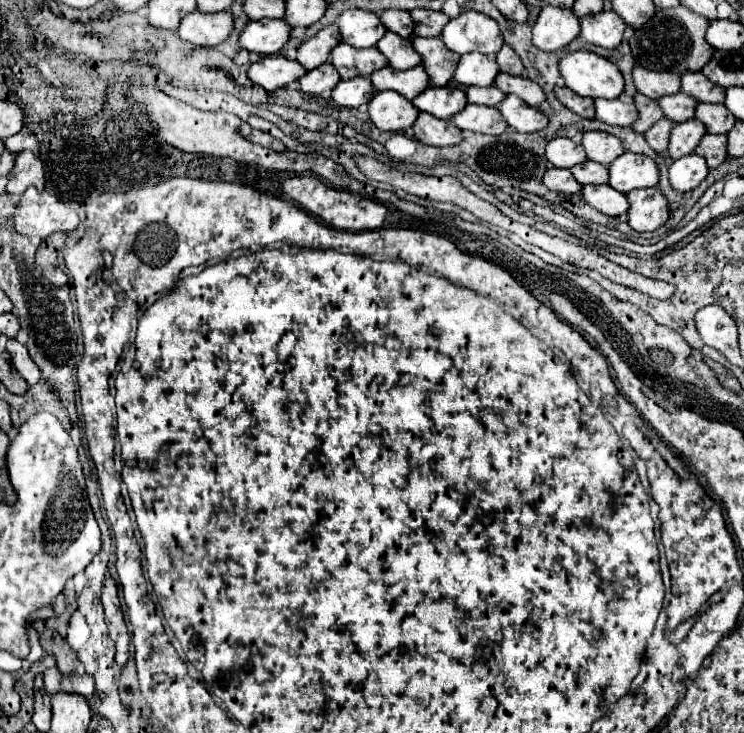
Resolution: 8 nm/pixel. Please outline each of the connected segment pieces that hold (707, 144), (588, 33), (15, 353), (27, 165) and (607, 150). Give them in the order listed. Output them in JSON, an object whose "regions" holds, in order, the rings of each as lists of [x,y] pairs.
{"regions":[[[[705,134],[695,152],[707,160],[709,168],[717,168],[727,158],[727,136],[725,134],[721,136]]],[[[613,10],[581,18],[581,38],[601,48],[617,48],[621,44],[625,28],[625,22],[621,22]]],[[[7,340],[7,352],[11,354],[11,362],[17,368],[17,372],[23,376],[23,380],[33,386],[41,380],[41,370],[39,366],[31,360],[31,356],[27,354],[27,348],[23,344],[19,344],[17,340]]],[[[29,152],[17,154],[15,166],[9,172],[7,192],[9,194],[23,194],[27,190],[27,186],[35,186],[37,190],[43,190],[43,186],[45,186],[43,164],[37,156],[33,156]]],[[[585,132],[581,146],[585,148],[589,160],[601,162],[605,166],[609,166],[609,162],[613,162],[617,156],[625,152],[621,140],[607,132]]]]}

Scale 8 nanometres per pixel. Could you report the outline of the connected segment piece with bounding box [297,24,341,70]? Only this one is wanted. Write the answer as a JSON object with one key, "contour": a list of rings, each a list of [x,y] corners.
{"contour":[[[335,24],[319,30],[315,36],[307,38],[305,42],[299,44],[297,48],[297,62],[305,70],[313,70],[321,66],[329,58],[329,50],[341,42],[339,30]]]}

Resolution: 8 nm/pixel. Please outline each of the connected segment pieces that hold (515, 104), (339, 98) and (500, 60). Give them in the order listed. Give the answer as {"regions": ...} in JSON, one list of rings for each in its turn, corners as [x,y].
{"regions":[[[[507,96],[499,104],[499,112],[505,122],[517,132],[537,132],[549,122],[545,114],[541,114],[537,108],[525,106],[525,102],[521,102],[521,98],[517,96]]],[[[357,76],[353,80],[341,80],[333,92],[331,92],[331,100],[337,106],[345,106],[345,108],[357,108],[361,104],[367,104],[373,98],[373,88],[369,86],[369,78]]],[[[503,44],[503,48],[495,54],[495,60],[497,60],[497,64],[499,64],[499,70],[501,72],[507,72],[507,74],[511,74],[511,76],[521,76],[523,74],[523,64],[521,64],[521,60],[519,60],[519,56],[513,52],[513,48],[511,46],[507,46],[507,44]]]]}

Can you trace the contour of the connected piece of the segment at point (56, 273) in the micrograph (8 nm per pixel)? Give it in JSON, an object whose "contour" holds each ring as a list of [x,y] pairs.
{"contour":[[[53,234],[53,238],[49,240],[43,240],[39,250],[37,250],[37,256],[35,256],[35,262],[37,266],[41,268],[41,274],[57,288],[65,286],[67,284],[67,276],[65,272],[59,268],[59,262],[57,262],[57,256],[59,256],[59,250],[65,246],[65,234]]]}

